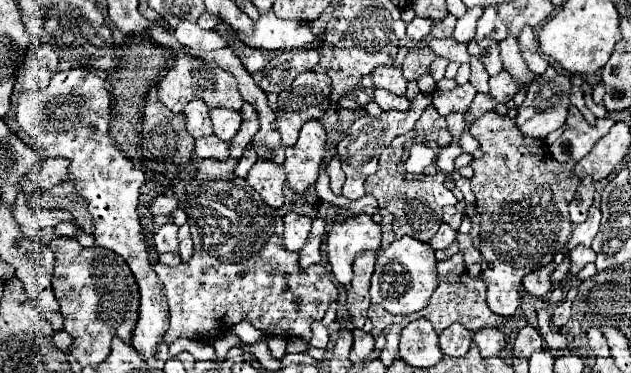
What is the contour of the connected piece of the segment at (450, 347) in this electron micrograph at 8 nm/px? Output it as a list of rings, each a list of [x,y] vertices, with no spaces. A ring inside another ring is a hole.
[[[452,324],[440,334],[440,348],[446,356],[464,356],[472,344],[472,332],[462,324]]]

